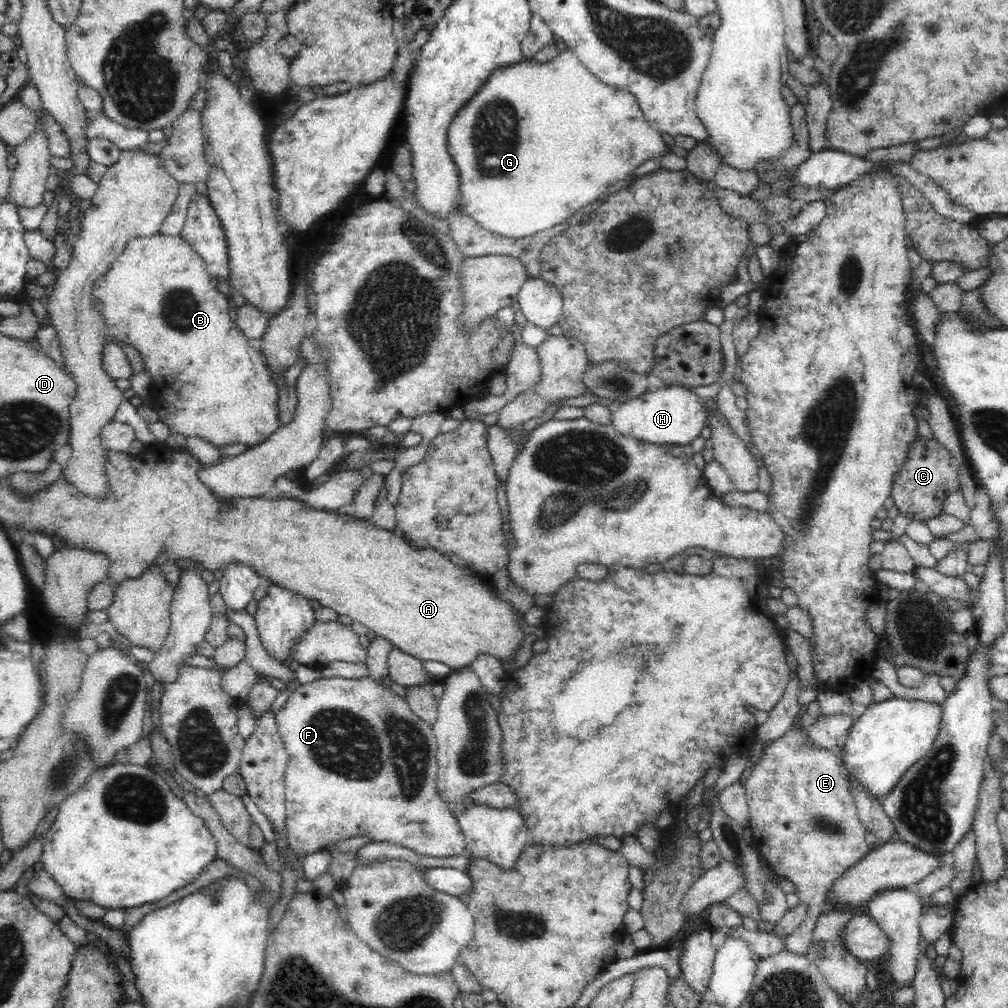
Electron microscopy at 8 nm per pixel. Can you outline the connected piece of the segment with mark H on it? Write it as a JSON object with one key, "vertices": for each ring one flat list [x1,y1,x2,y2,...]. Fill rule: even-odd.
{"vertices":[[680,385,659,388,656,392,648,391,637,399,622,403,618,408,612,410,611,422,613,428,620,435,656,446,663,446,664,444,679,446,690,445,693,440,701,436,702,429,707,426,706,410,702,399,691,391,691,389]]}

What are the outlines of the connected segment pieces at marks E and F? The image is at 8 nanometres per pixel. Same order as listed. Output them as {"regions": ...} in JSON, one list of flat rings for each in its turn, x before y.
{"regions":[[[796,715,790,728,780,738,764,746,760,758,754,762,752,772,745,781,745,799,748,803,747,826,752,830,753,844,757,851,778,877,792,880,796,884,797,896,804,905,810,907,806,922,786,937,789,952,806,956,816,920,822,915,826,890,842,873,862,860,871,846,864,841,866,829,858,818,846,781,847,771,840,763,840,757,831,749,812,746,801,720,802,716]],[[369,676,345,678,316,678,315,681,297,685,297,689,290,695,284,706,275,714,280,736,282,737,286,752,289,754,289,763,285,770,285,795,286,795,286,832,288,835,290,852,296,857,295,864,299,868,309,854,326,850,339,840,365,836,369,842,392,843,424,856,446,857,456,856,465,848,464,835,460,830,457,818,448,811,448,807,437,789,437,740,433,733,433,725,424,722,410,709,407,700,394,693,390,688,372,680]]]}

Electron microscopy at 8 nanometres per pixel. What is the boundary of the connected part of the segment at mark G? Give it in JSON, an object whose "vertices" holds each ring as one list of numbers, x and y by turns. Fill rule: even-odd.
{"vertices":[[568,48,565,51,560,51,548,62,534,62,533,57,523,57,520,62,496,68,479,92,454,114,454,118,448,126,446,146,448,146,448,153,458,169,458,189,460,189,462,209,465,214,472,217,484,231,488,230,508,239,526,238,554,228,558,224,564,224,566,219,576,211,589,205,590,202,594,203,600,194,606,192,607,188,624,180,642,162,653,158,660,159,668,150,660,132,656,131,654,127,650,127,646,122,636,97,630,92,622,92,598,81,590,71,584,68,574,51,570,51]]}

